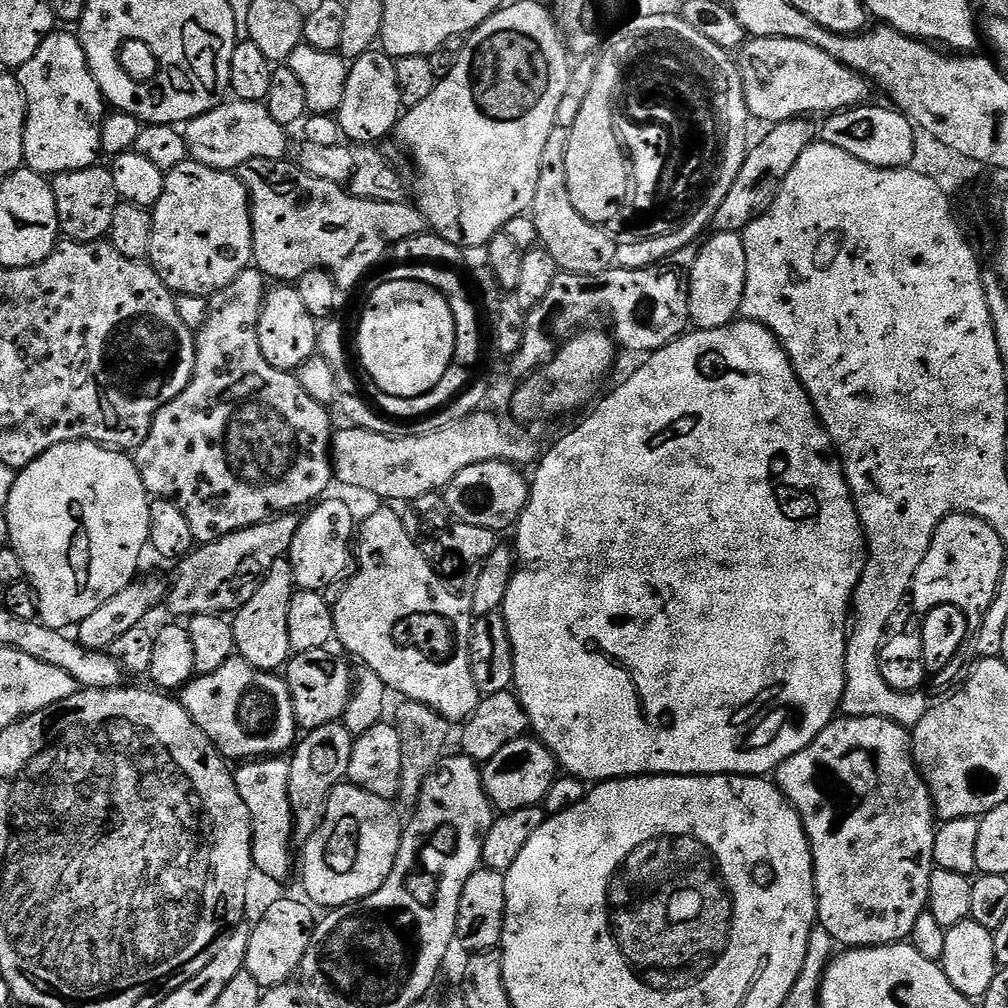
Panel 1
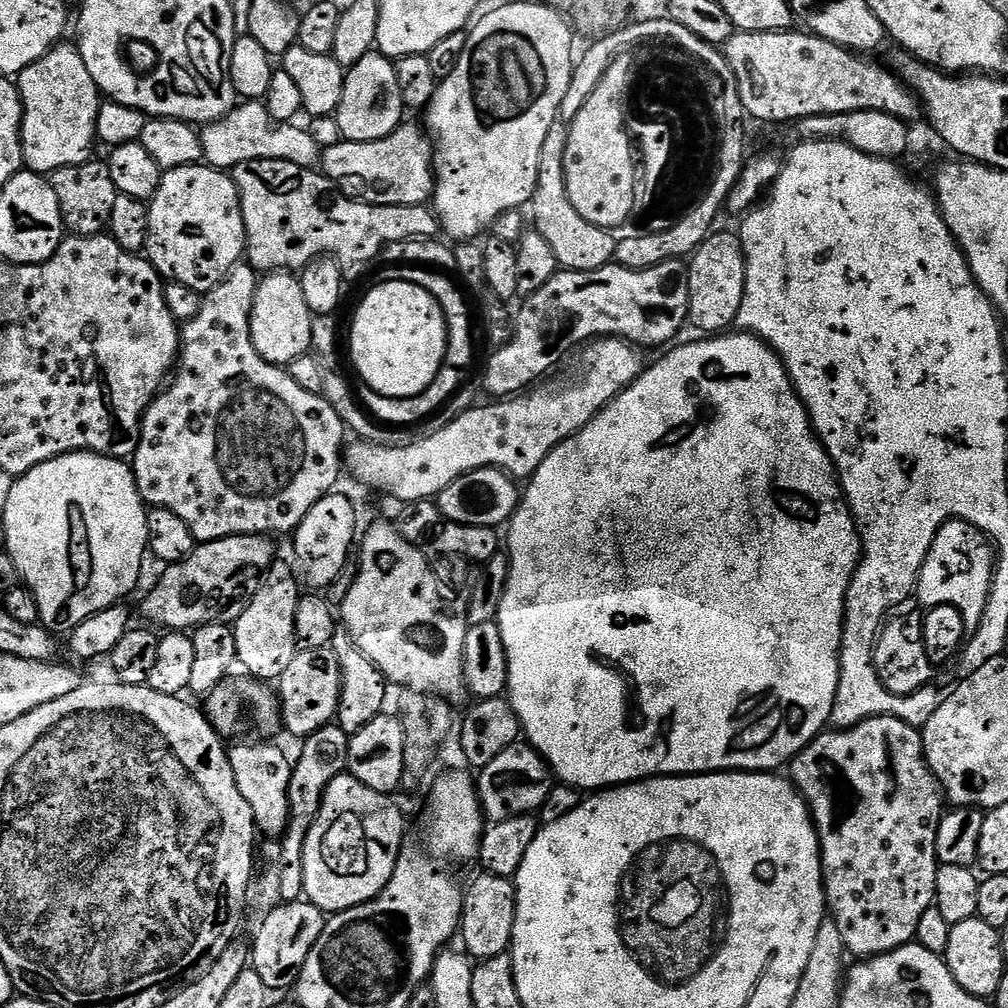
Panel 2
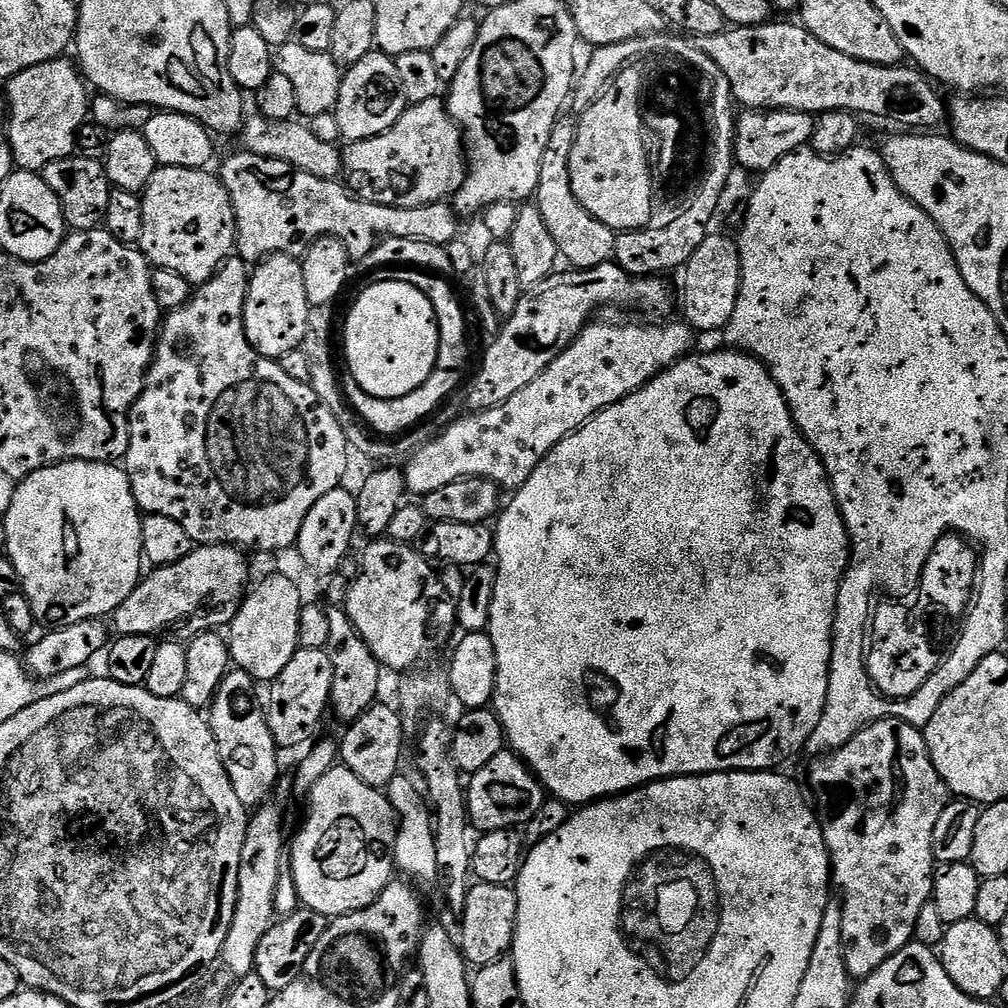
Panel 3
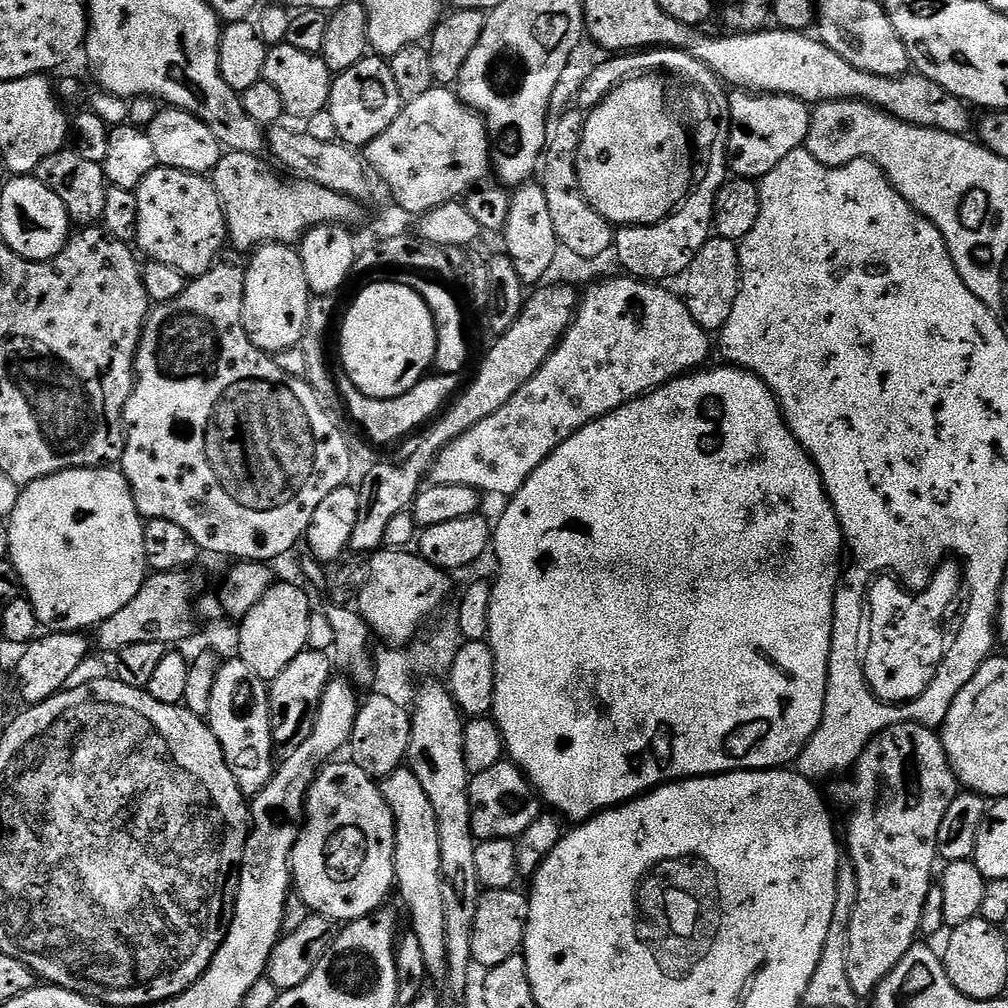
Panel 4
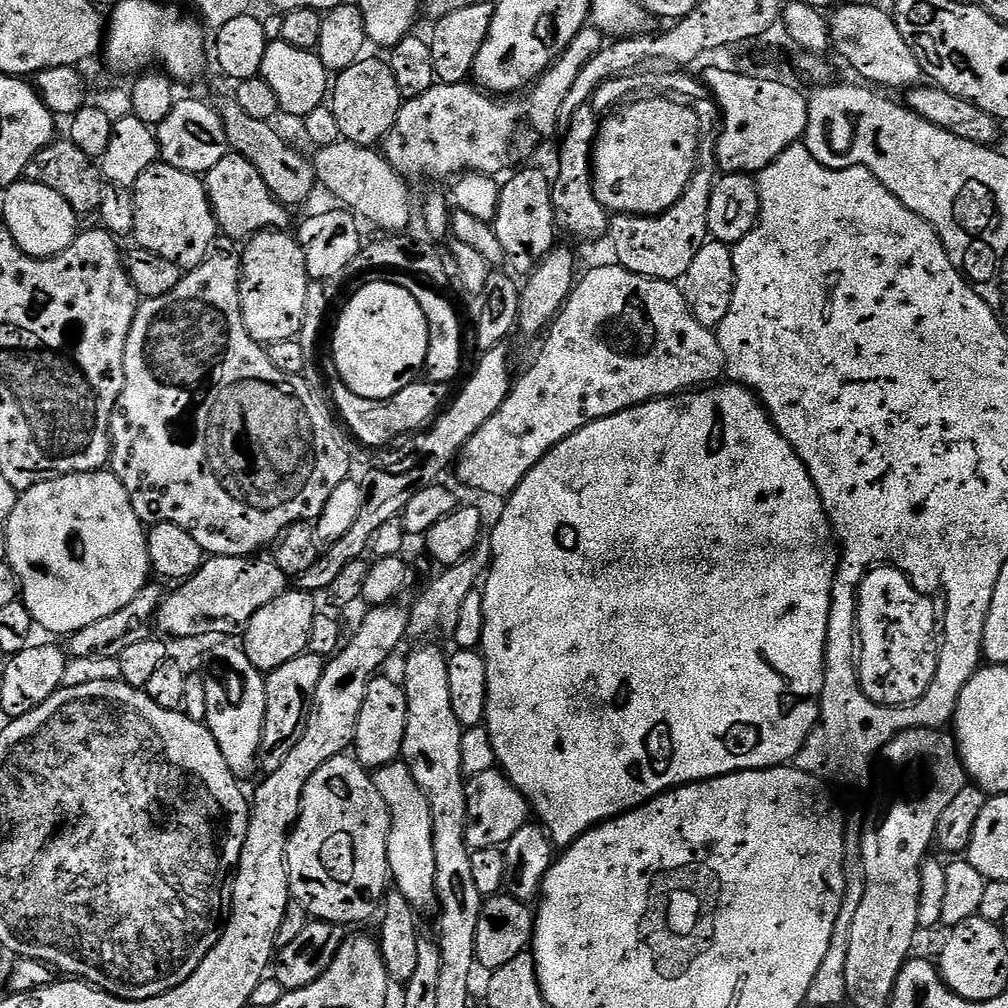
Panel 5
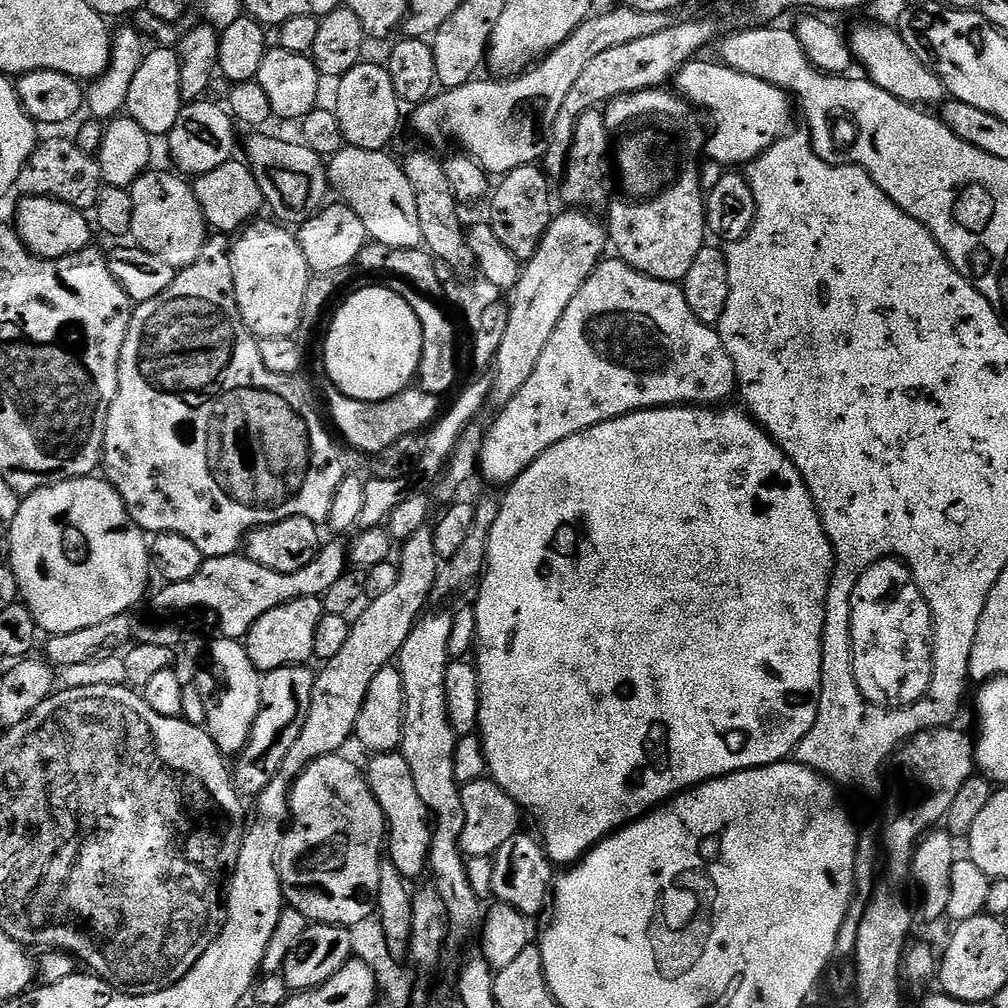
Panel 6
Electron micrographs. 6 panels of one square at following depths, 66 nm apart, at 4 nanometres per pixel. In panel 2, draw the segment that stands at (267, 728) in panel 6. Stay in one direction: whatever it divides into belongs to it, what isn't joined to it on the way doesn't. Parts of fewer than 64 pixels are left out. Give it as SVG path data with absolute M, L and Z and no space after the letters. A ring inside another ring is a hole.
M331 647L306 648L297 651L294 662L286 666L278 681L278 699L283 731L307 738L320 728L329 727L337 719L340 700L338 658Z

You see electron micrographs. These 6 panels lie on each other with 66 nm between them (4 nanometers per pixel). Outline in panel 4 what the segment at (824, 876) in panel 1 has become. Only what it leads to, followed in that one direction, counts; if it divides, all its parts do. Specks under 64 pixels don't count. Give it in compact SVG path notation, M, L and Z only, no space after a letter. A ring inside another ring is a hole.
M911 722L895 724L876 735L864 748L855 768L851 769L851 776L848 788L840 792L842 799L852 803L846 856L857 871L858 882L857 904L850 918L846 975L850 977L850 986L854 986L854 994L859 998L868 998L875 993L886 974L890 974L890 970L902 962L904 955L921 935L922 906L926 906L926 898L934 887L934 873L937 871L939 826L950 804L962 792L962 785L950 766L939 735L924 724Z

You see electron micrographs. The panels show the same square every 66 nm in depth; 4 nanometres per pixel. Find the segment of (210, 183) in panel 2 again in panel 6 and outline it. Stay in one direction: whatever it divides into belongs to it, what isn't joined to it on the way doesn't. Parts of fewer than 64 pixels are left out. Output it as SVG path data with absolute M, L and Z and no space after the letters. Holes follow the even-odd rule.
M149 170L139 176L131 186L134 202L131 239L150 254L162 254L170 266L177 270L190 266L202 254L210 235L200 204L191 183L183 175L171 176L168 172Z

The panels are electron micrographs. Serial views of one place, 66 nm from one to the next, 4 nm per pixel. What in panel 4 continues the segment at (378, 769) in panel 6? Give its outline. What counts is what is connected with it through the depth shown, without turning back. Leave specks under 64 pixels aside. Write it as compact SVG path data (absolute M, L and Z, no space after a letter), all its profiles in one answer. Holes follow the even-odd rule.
M407 766L394 770L379 781L380 793L392 811L396 827L396 849L394 870L396 871L395 891L400 891L408 912L412 915L410 931L422 946L422 958L427 975L443 977L448 971L446 958L446 906L442 902L442 878L440 863L442 850L438 846L438 818L434 818L434 806L422 790L422 782L414 778Z

